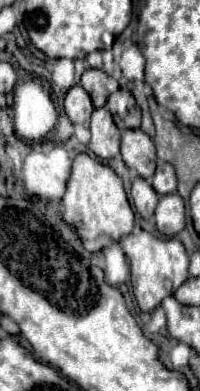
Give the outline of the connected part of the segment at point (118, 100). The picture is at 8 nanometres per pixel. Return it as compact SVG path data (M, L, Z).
M118 89L116 93L112 93L106 101L106 109L112 113L118 129L138 129L140 127L140 109L128 91Z

